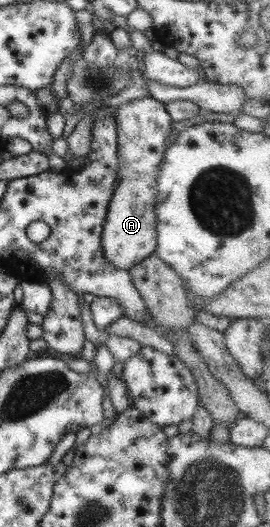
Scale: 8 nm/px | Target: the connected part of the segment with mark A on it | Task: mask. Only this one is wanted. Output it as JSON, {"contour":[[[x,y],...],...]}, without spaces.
{"contour":[[[152,98],[133,99],[113,109],[116,126],[117,163],[119,182],[112,191],[100,237],[102,258],[115,269],[128,271],[147,255],[156,244],[154,185],[158,165],[165,153],[171,119],[163,104]]]}

